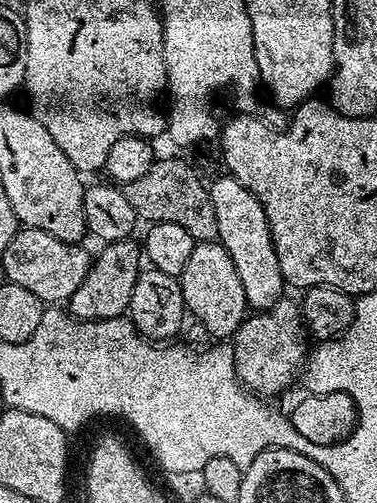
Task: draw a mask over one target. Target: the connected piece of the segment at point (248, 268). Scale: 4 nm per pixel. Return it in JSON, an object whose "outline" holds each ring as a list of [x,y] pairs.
{"outline":[[[221,174],[221,179],[210,183],[208,192],[210,201],[214,205],[214,218],[218,221],[218,233],[216,239],[230,253],[230,261],[234,261],[234,269],[238,269],[238,278],[242,281],[242,293],[246,293],[246,301],[253,312],[268,311],[285,298],[286,284],[282,277],[282,269],[278,265],[278,253],[274,253],[274,241],[270,233],[270,225],[266,221],[266,213],[262,205],[233,175]]]}

